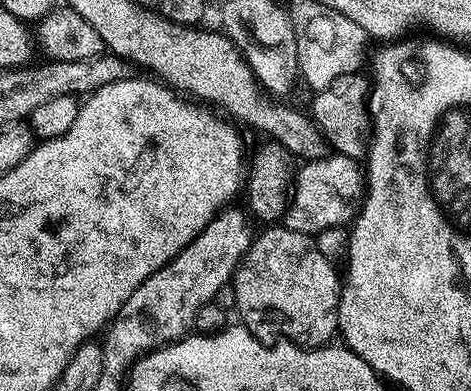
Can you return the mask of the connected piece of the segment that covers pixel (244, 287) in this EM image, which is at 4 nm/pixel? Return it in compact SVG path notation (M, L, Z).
M275 224L270 228L272 230L260 233L252 242L250 252L235 272L235 310L243 317L240 318L242 325L252 334L266 336L271 340L294 342L304 348L328 345L334 339L331 337L336 337L339 328L340 271L335 271L335 262L322 254L312 235L290 230L282 224Z

